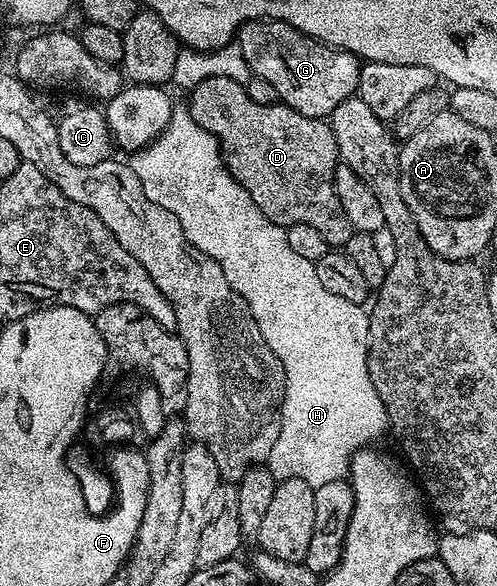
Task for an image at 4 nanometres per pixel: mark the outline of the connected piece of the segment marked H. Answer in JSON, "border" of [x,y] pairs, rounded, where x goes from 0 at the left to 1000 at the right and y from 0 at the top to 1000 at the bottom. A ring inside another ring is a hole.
{"border":[[[350,186],[336,217],[268,268],[266,283],[274,302],[282,302],[290,336],[314,343],[314,350],[352,367],[382,416],[402,425],[402,432],[427,439],[427,445],[451,459],[459,486],[491,507],[539,596],[547,596],[563,623],[571,623],[575,669],[567,686],[563,746],[555,746],[555,759],[547,759],[539,785],[545,807],[561,821],[602,817],[620,821],[620,828],[634,833],[678,817],[694,819],[712,775],[759,758],[759,749],[781,735],[773,684],[765,684],[765,671],[757,671],[757,657],[748,657],[740,637],[744,539],[738,526],[726,517],[692,514],[692,507],[676,507],[676,500],[644,486],[634,449],[592,430],[588,418],[579,418],[573,392],[523,363],[507,336],[499,336],[495,324],[465,302],[439,254],[439,237],[412,224],[382,198],[380,188]]]}

